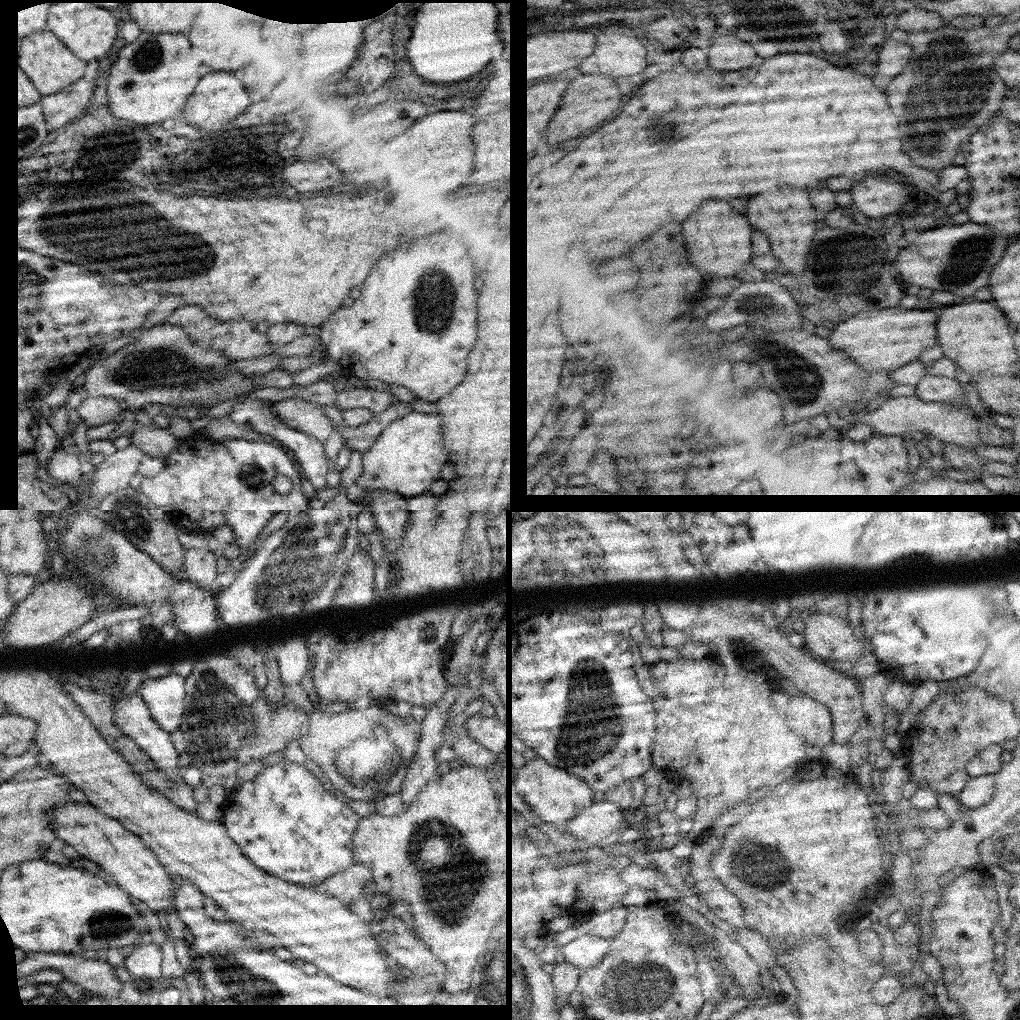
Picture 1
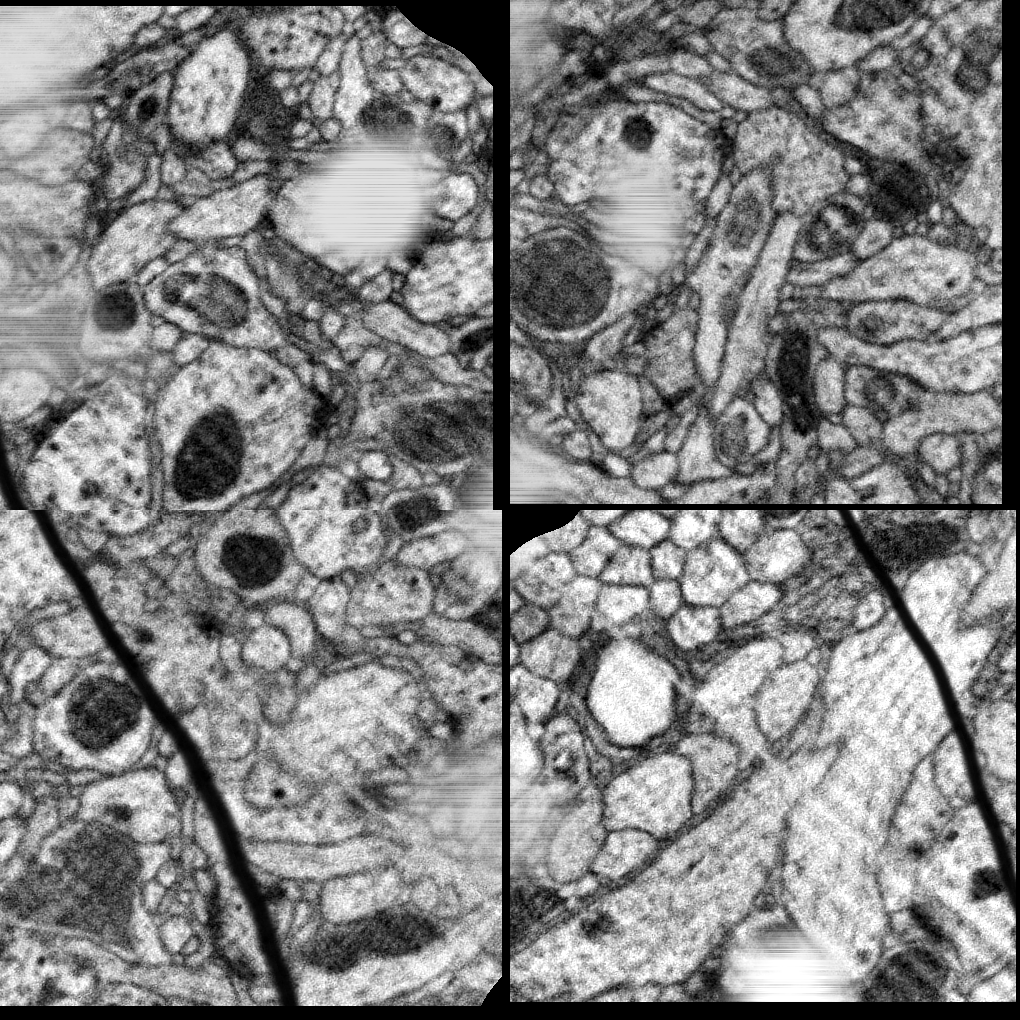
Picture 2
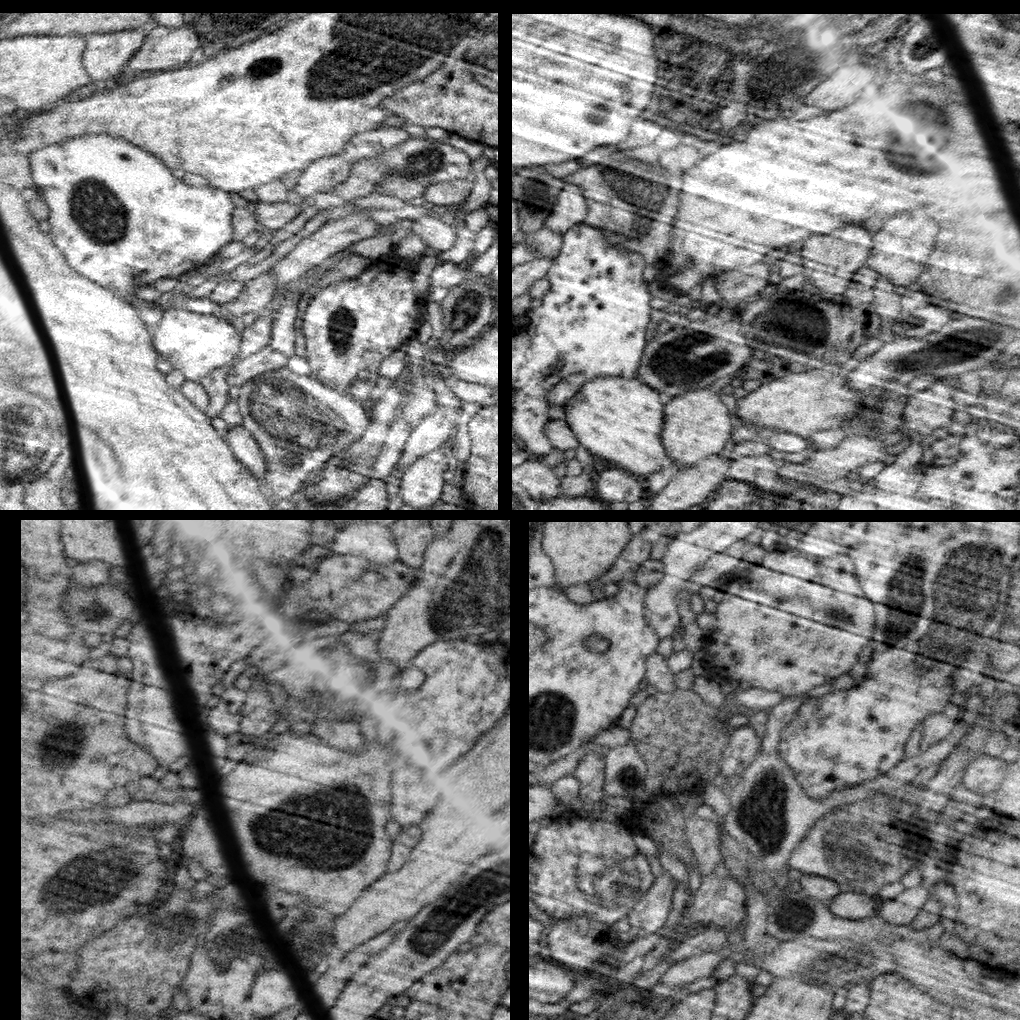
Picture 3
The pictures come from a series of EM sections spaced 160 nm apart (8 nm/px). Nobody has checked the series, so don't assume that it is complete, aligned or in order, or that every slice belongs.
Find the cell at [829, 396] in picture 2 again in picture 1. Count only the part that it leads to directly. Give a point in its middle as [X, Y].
[291, 658]

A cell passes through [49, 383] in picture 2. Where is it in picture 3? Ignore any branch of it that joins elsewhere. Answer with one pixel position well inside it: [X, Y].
[927, 411]

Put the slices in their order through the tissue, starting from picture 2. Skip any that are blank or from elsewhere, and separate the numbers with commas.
2, 1, 3

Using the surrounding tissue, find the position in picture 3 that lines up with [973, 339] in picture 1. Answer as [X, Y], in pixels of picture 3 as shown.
[688, 441]

